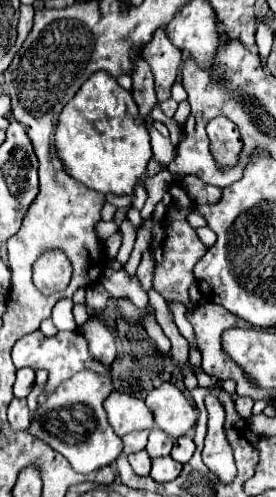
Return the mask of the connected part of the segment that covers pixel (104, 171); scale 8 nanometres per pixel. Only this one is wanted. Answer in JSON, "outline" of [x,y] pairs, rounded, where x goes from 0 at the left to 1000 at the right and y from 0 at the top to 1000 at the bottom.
{"outline":[[[380,141],[344,145],[279,181],[264,201],[250,201],[228,213],[221,233],[214,233],[214,249],[207,249],[207,262],[199,262],[199,302],[207,302],[207,314],[221,318],[243,350],[257,358],[272,358],[279,366],[308,370],[330,382],[351,382],[351,386],[373,386],[373,390],[395,390],[395,386],[409,386],[409,390],[482,390],[482,378],[504,368],[518,368],[533,382],[536,398],[518,421],[511,421],[514,443],[500,461],[525,443],[547,439],[562,410],[591,398],[598,378],[620,366],[620,350],[612,346],[591,346],[591,350],[569,350],[569,354],[540,358],[529,344],[533,326],[547,318],[540,266],[518,254],[518,241],[511,241],[511,233],[496,225],[496,209],[489,209],[475,185],[438,177],[424,169],[424,161]]]}

